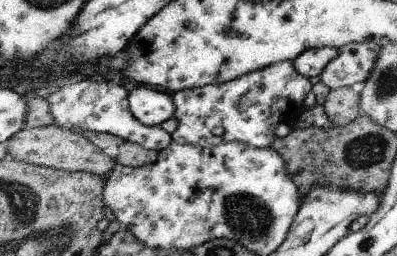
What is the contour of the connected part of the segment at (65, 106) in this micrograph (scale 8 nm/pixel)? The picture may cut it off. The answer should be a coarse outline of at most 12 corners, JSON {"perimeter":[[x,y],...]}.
{"perimeter":[[105,78],[42,92],[54,126],[106,133],[157,153],[161,125],[132,116]]}

